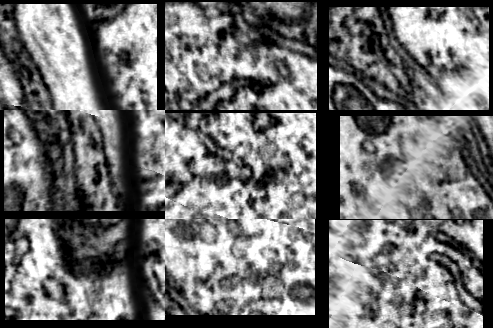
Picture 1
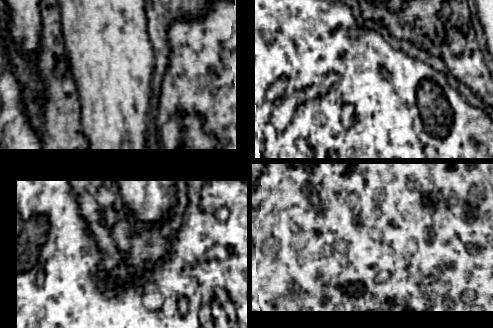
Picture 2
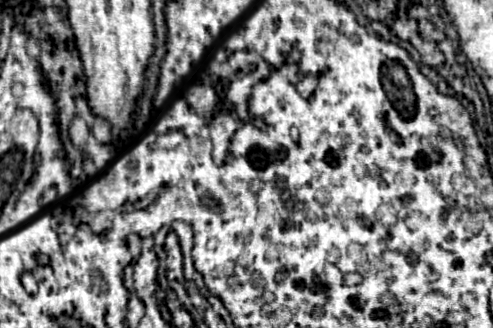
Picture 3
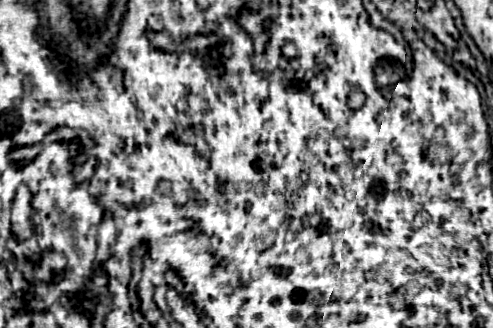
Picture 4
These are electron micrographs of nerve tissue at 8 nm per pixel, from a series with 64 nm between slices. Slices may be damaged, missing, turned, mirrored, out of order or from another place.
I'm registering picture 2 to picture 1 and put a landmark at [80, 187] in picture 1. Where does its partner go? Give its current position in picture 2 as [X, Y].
[94, 232]

